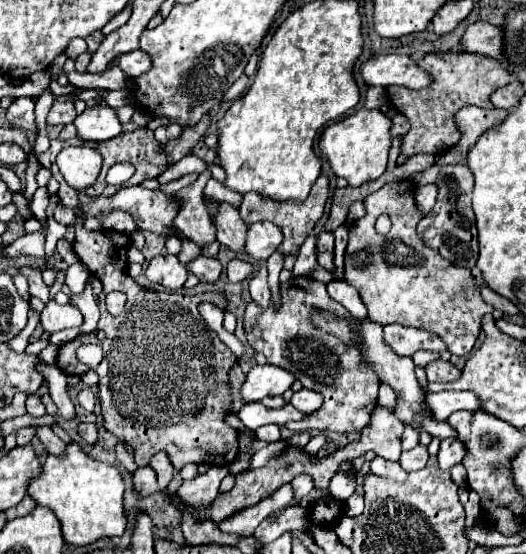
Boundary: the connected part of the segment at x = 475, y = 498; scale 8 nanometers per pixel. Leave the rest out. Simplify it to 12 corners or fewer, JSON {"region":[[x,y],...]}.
{"region":[[469,490],[468,502],[464,505],[466,525],[473,526],[482,515],[480,497]]}

